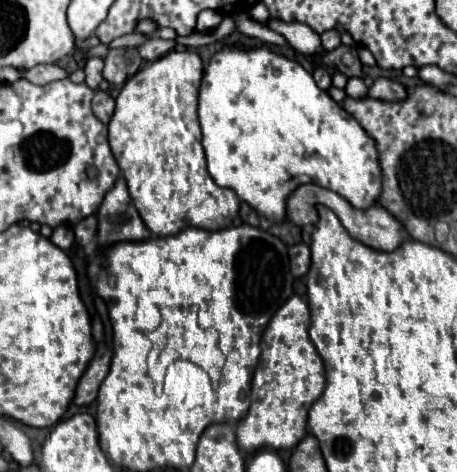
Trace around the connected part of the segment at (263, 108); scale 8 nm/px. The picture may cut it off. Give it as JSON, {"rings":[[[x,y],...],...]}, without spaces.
{"rings":[[[224,48],[214,54],[200,84],[198,118],[208,172],[214,182],[222,188],[232,188],[240,200],[248,202],[272,224],[286,218],[284,204],[288,204],[290,192],[308,182],[334,190],[360,210],[366,210],[380,200],[382,168],[376,142],[328,96],[328,92],[316,86],[310,72],[286,56],[274,54],[268,48]]]}

